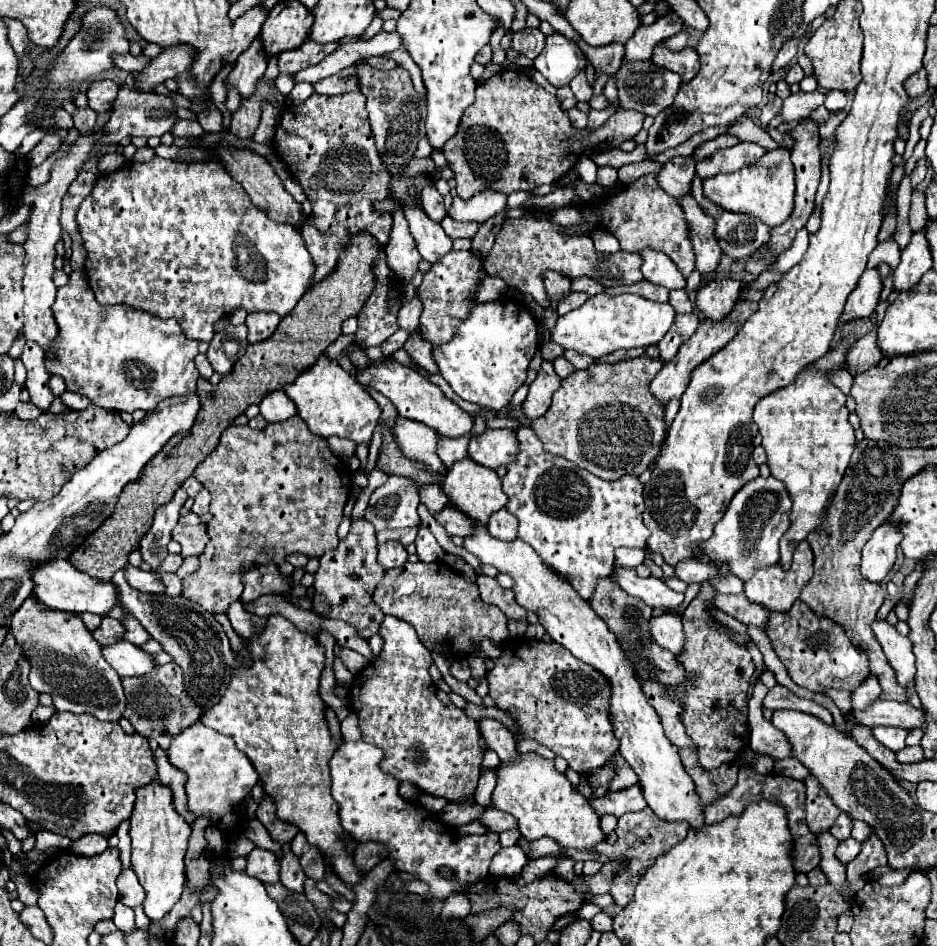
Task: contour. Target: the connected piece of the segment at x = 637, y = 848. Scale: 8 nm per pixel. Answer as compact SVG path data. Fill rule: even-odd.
M630 812L621 816L621 820L617 824L619 838L613 846L607 846L607 842L601 842L595 846L593 854L587 850L573 850L573 848L561 848L561 850L571 860L597 860L602 865L623 858L621 866L615 872L609 893L617 906L625 908L633 898L633 890L637 886L637 880L645 874L645 870L655 862L655 858L659 854L665 854L669 848L679 844L687 836L687 830L689 830L687 822L665 822L665 820L657 818L653 812ZM597 852L599 852L599 858L597 858Z

